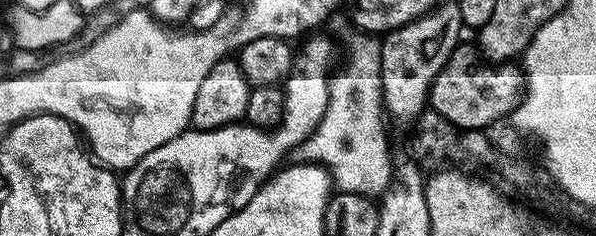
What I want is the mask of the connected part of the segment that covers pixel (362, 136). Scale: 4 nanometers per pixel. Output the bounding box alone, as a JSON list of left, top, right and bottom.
[297,32,389,200]

